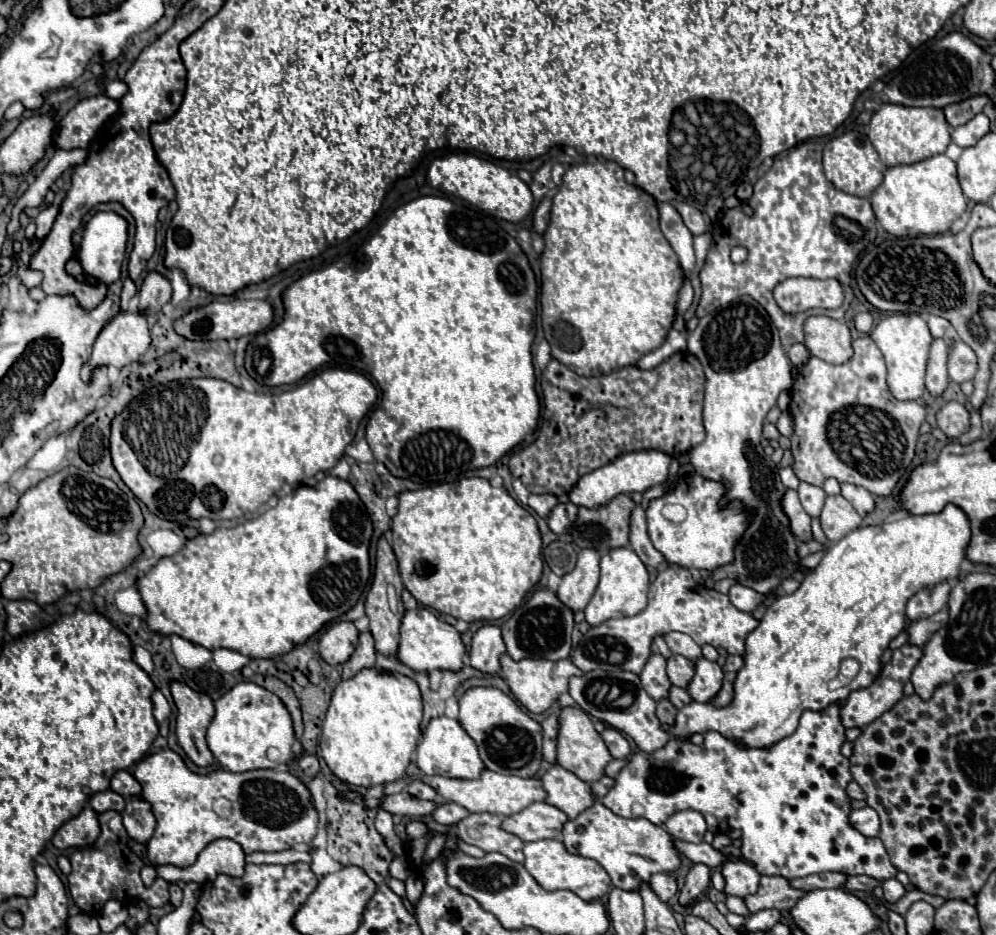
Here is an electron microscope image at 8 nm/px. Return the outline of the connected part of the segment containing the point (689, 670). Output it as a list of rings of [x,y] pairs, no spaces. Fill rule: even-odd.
[[[675,654],[675,656],[671,656],[667,660],[667,676],[669,676],[669,680],[671,680],[673,686],[687,688],[687,684],[695,676],[695,670],[693,670],[693,664],[687,658]]]

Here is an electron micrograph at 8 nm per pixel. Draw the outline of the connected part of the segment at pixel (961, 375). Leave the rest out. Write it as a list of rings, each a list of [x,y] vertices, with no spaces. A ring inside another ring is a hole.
[[[955,340],[949,350],[949,378],[961,384],[973,380],[975,372],[977,372],[975,352],[963,340]]]

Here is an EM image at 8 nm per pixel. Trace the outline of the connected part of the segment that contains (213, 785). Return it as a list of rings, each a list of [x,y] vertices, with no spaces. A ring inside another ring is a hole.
[[[165,748],[145,756],[135,766],[133,776],[143,788],[141,798],[151,804],[151,812],[157,820],[155,832],[147,842],[147,858],[153,866],[173,864],[187,868],[195,862],[199,852],[217,838],[235,840],[243,846],[245,854],[257,850],[281,852],[295,844],[311,844],[319,830],[319,814],[309,788],[287,770],[249,770],[233,774],[219,768],[203,776],[191,772],[177,752]]]

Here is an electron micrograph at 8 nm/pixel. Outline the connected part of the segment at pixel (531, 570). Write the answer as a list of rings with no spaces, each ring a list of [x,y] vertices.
[[[463,478],[463,480],[453,482],[453,484],[437,484],[437,486],[431,486],[431,488],[421,488],[421,490],[415,490],[415,492],[399,494],[399,512],[391,520],[391,534],[393,534],[393,552],[395,552],[397,562],[399,562],[399,572],[401,572],[403,584],[413,594],[413,598],[427,608],[433,608],[441,614],[451,614],[453,618],[461,618],[465,622],[499,620],[499,618],[507,616],[509,612],[513,612],[523,602],[527,592],[533,586],[537,586],[537,582],[543,574],[541,536],[539,536],[539,528],[537,528],[535,518],[525,508],[521,508],[509,496],[509,492],[505,488],[493,488],[489,484],[489,480],[485,480],[485,478]]]

